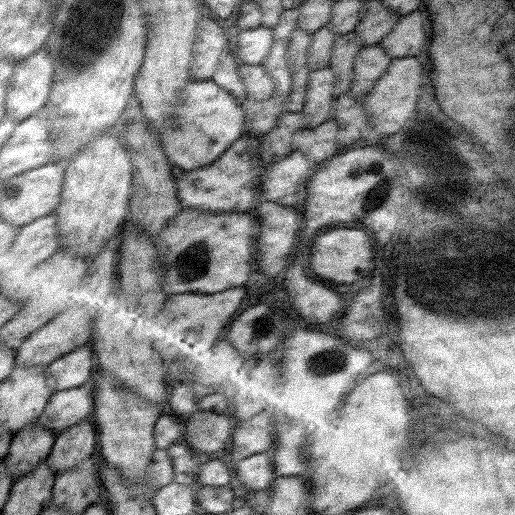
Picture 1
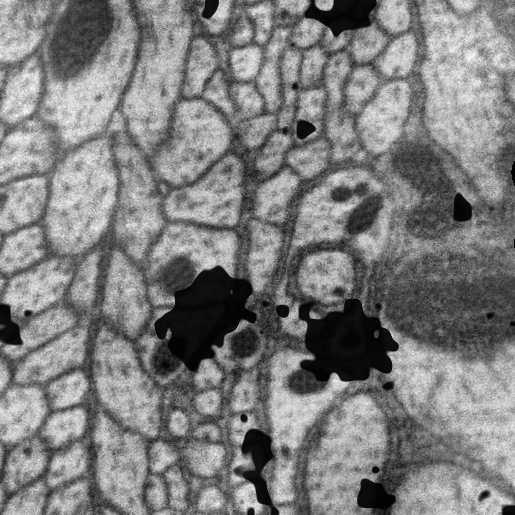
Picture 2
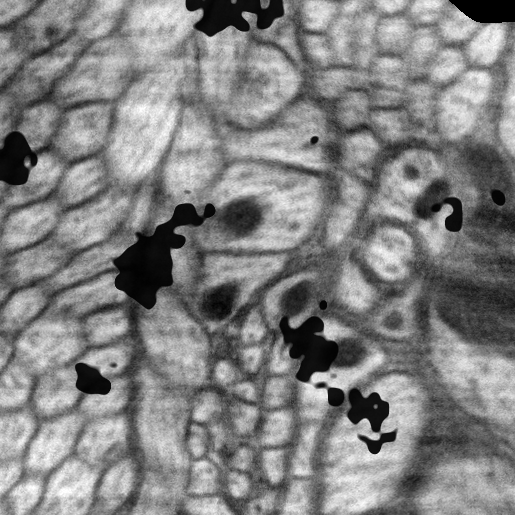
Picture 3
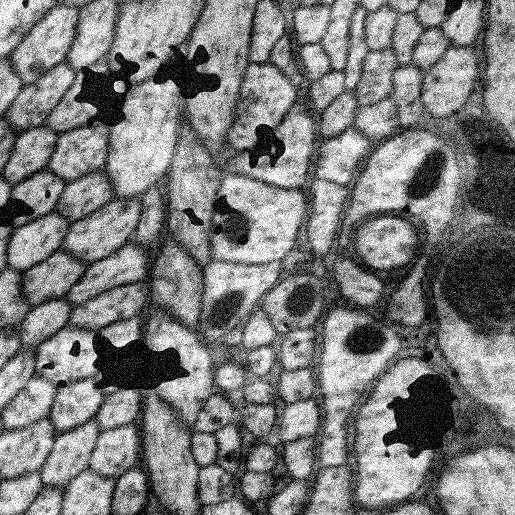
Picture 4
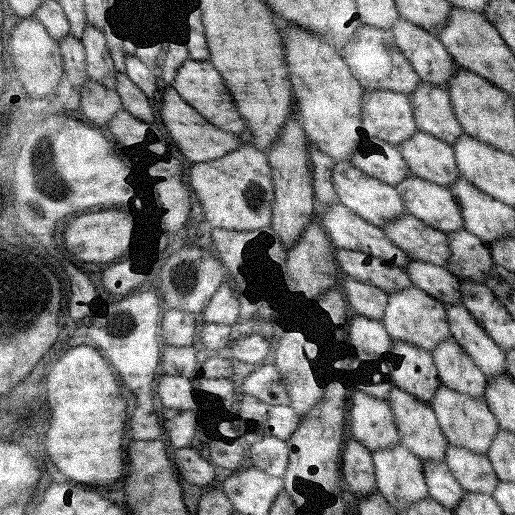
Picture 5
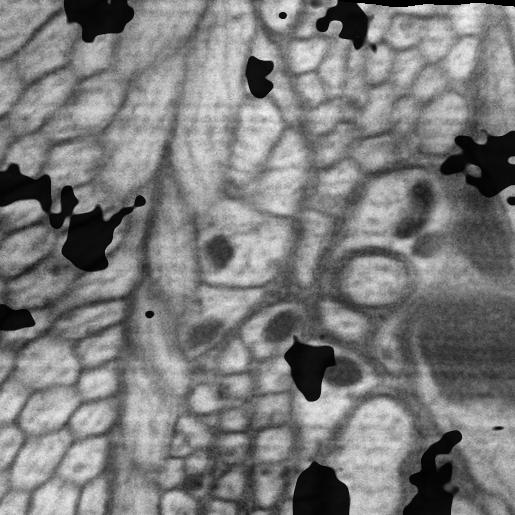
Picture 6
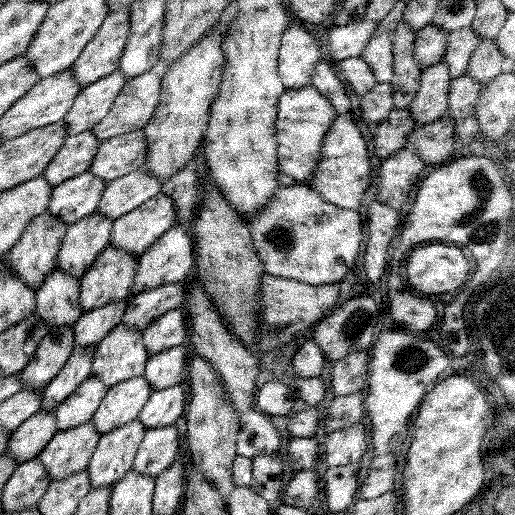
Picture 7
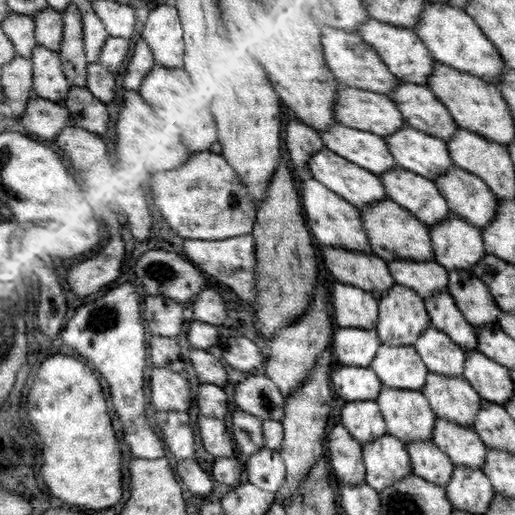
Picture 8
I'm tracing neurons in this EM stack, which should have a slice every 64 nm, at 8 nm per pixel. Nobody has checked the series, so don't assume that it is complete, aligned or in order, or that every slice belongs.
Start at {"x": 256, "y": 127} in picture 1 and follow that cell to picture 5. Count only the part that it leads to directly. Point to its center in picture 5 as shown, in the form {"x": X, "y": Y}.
{"x": 143, "y": 76}

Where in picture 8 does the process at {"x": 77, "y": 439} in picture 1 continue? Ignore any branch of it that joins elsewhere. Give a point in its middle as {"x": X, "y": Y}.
{"x": 355, "y": 384}

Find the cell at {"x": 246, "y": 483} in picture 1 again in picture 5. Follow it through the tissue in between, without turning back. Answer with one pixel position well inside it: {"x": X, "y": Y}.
{"x": 181, "y": 424}

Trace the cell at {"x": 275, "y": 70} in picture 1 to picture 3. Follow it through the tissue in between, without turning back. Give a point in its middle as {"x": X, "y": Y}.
{"x": 339, "y": 36}

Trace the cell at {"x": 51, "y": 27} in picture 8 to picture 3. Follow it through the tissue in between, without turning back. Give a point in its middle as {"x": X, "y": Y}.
{"x": 392, "y": 30}

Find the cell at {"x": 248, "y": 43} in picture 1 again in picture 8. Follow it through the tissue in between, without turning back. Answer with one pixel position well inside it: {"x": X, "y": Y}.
{"x": 120, "y": 21}

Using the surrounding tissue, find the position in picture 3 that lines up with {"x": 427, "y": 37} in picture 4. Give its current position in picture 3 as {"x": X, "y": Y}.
{"x": 452, "y": 53}

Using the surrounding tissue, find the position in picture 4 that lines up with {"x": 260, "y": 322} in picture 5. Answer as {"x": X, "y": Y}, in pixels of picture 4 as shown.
{"x": 227, "y": 348}

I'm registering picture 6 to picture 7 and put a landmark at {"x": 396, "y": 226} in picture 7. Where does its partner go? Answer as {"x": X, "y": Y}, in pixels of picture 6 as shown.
{"x": 337, "y": 233}

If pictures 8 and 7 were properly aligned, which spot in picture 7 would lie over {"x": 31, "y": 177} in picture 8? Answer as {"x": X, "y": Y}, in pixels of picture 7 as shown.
{"x": 455, "y": 203}

